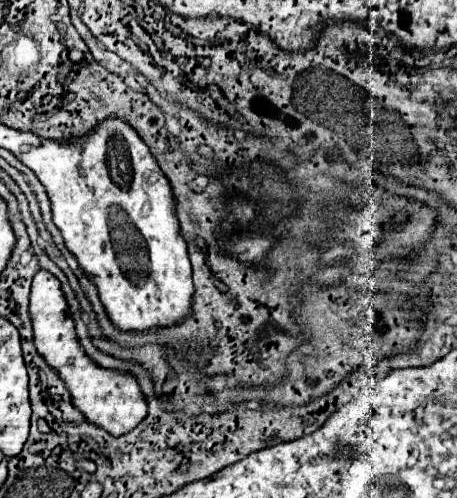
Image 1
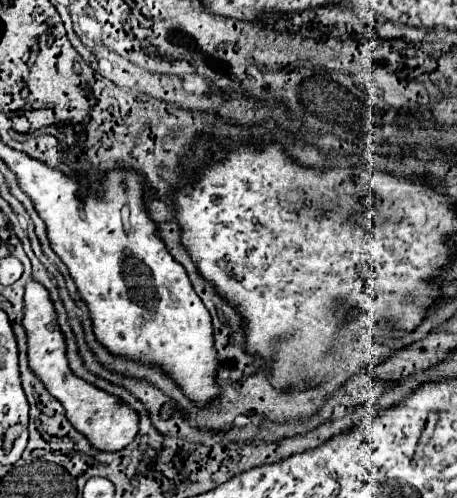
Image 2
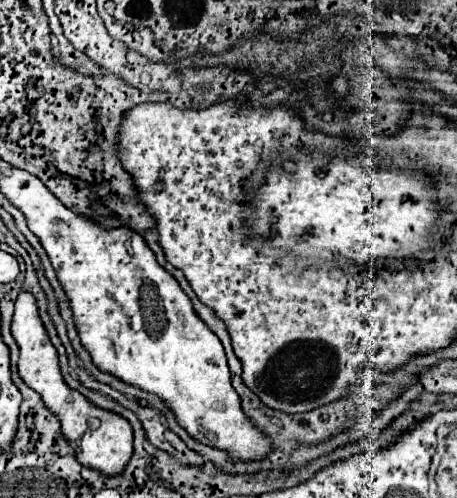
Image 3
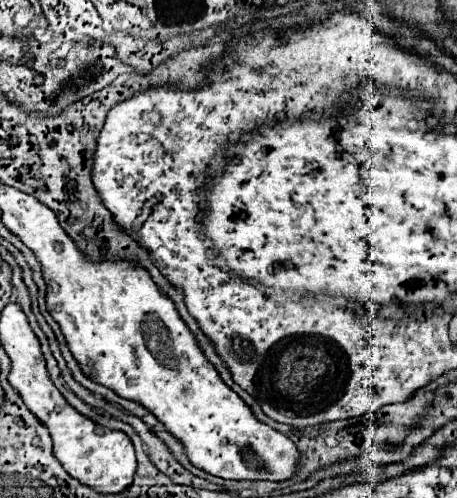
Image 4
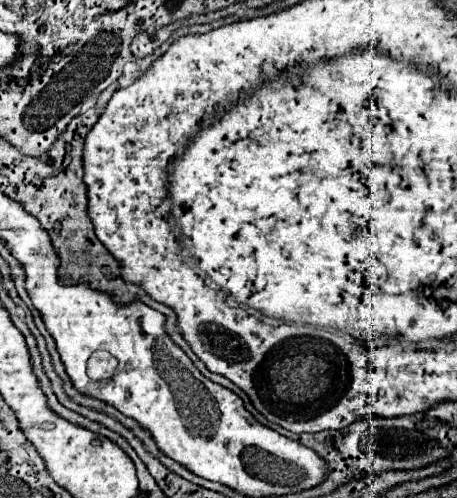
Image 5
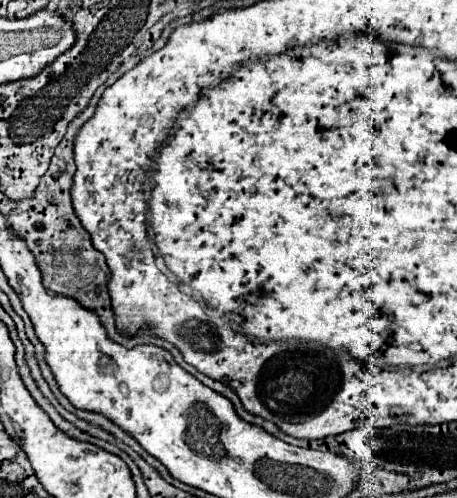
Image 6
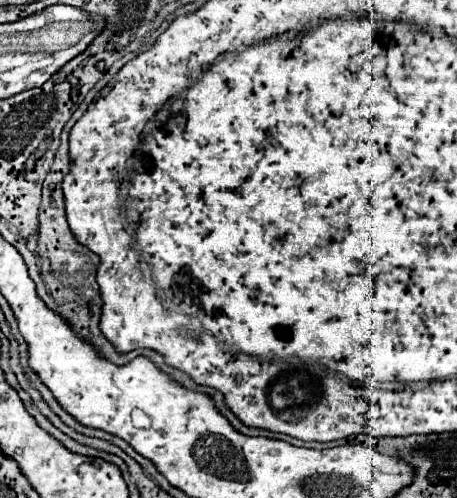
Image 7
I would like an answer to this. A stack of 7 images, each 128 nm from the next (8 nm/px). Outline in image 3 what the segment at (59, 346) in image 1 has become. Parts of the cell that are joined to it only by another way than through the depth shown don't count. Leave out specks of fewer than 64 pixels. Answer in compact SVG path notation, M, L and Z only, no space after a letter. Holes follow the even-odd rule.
M30 292L18 294L16 304L14 304L10 332L20 348L20 358L18 358L20 378L24 380L26 386L30 386L34 392L42 396L44 406L52 410L54 416L60 420L62 436L70 442L72 450L76 452L76 460L80 460L80 464L84 464L86 468L96 468L104 476L118 476L120 472L124 472L134 452L132 450L132 426L122 416L92 406L80 392L70 390L66 386L58 368L56 348L46 336L46 330L38 316L36 300Z

